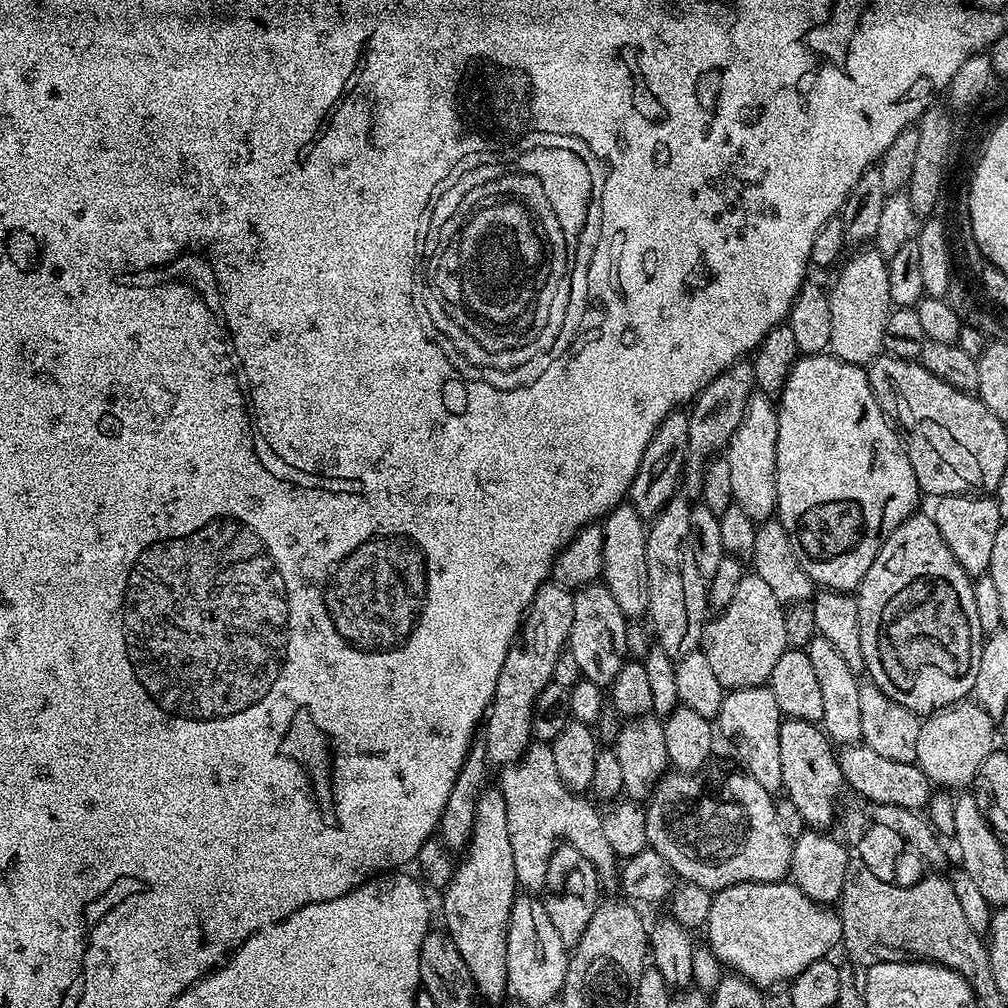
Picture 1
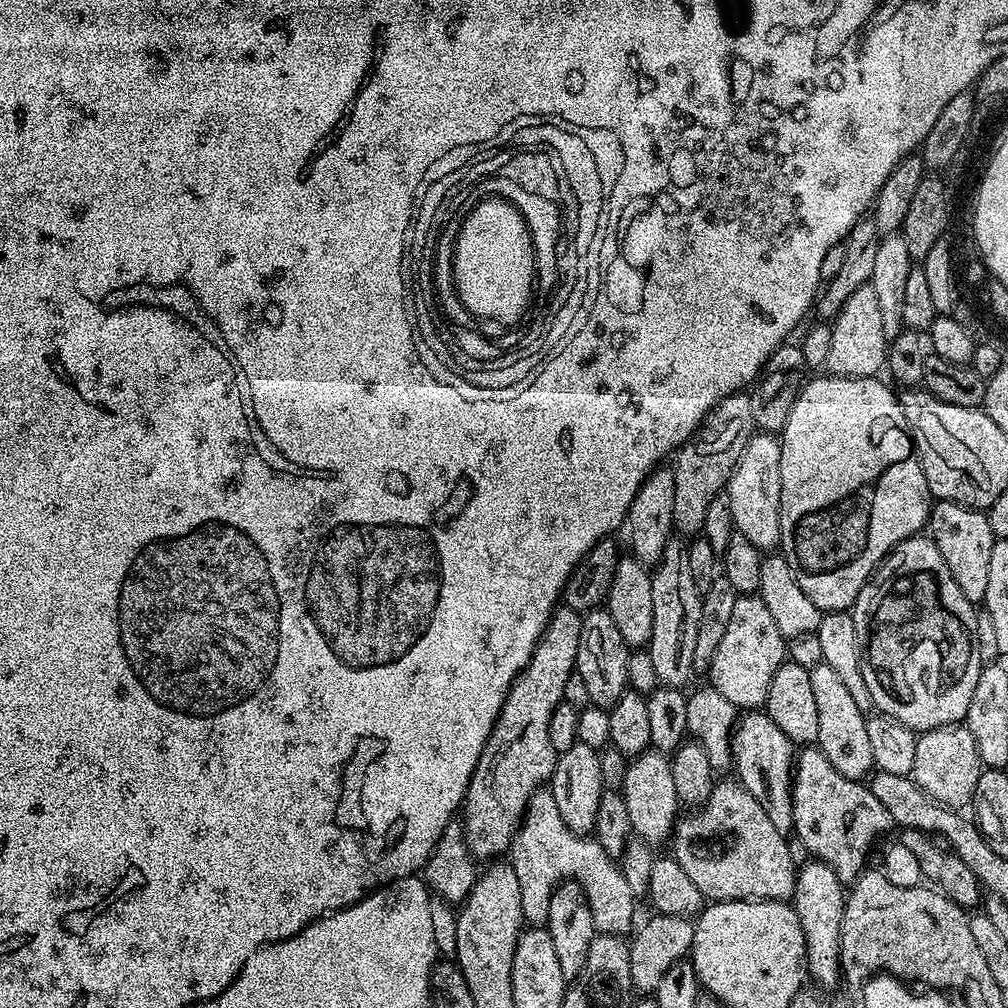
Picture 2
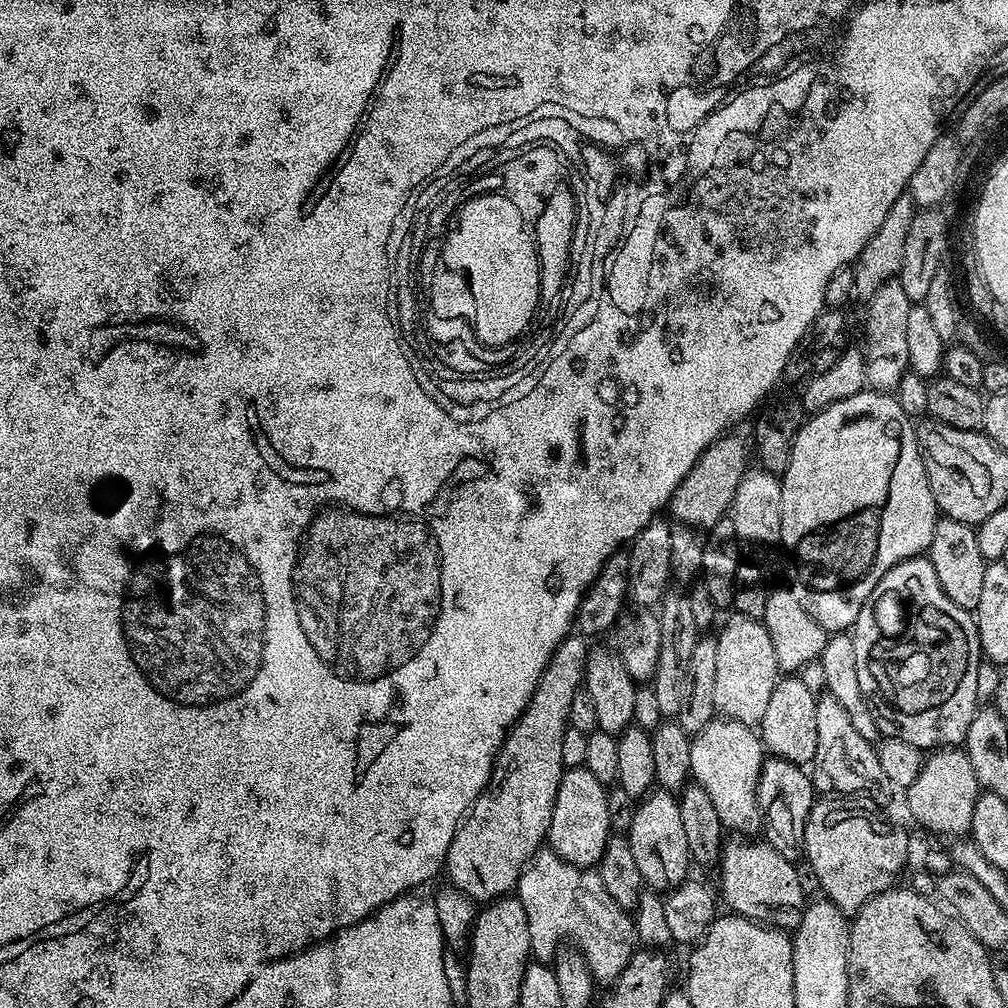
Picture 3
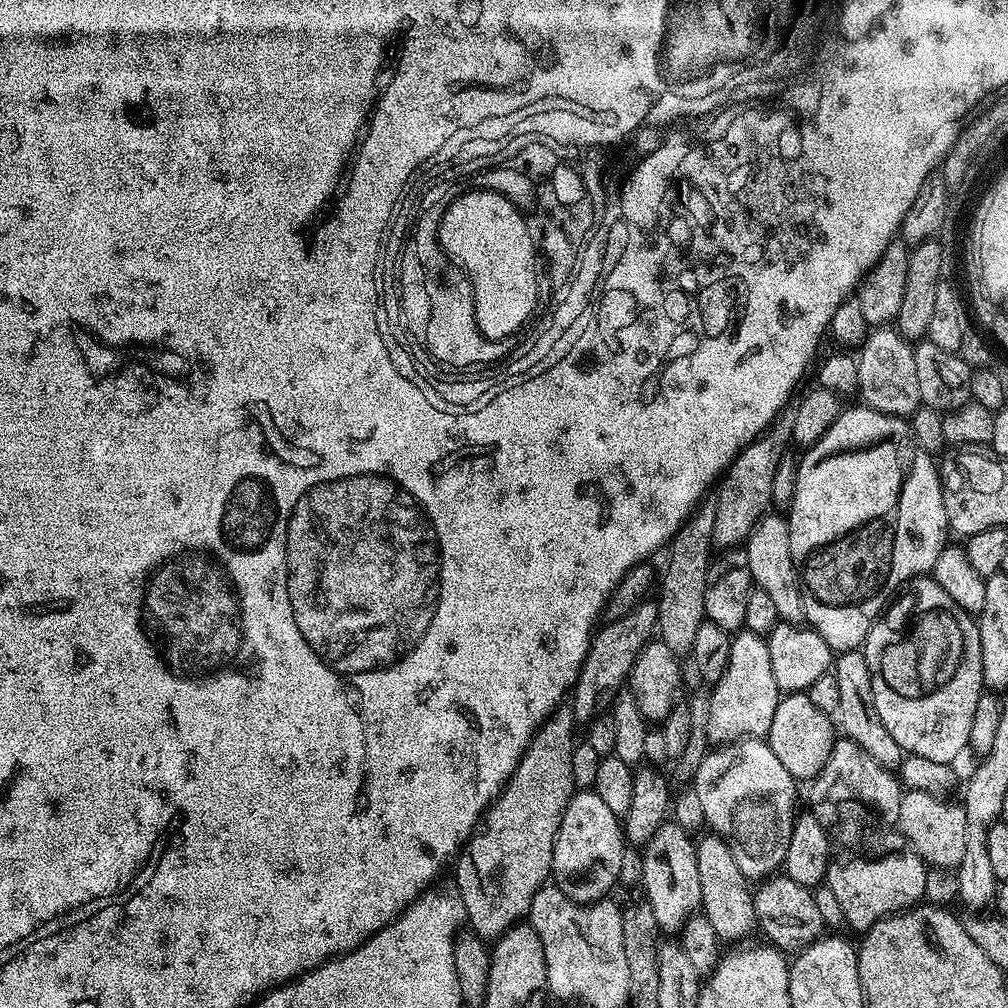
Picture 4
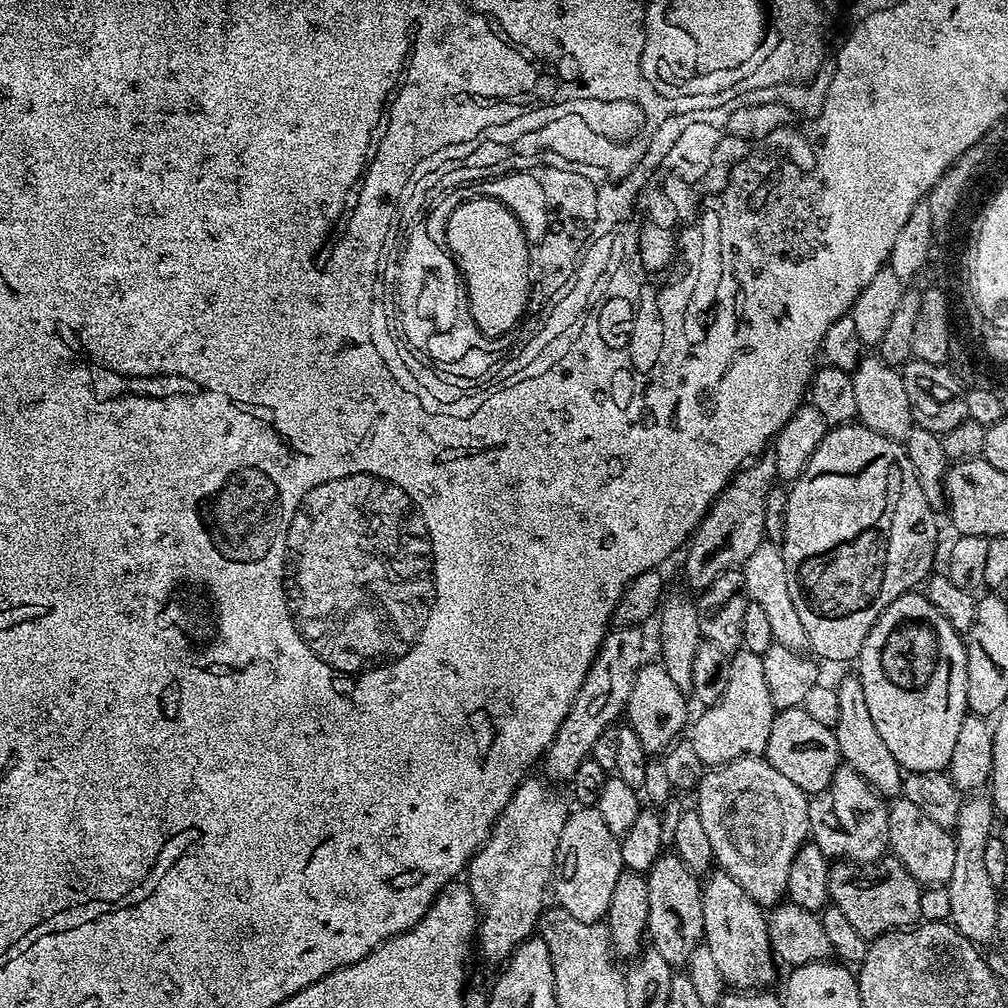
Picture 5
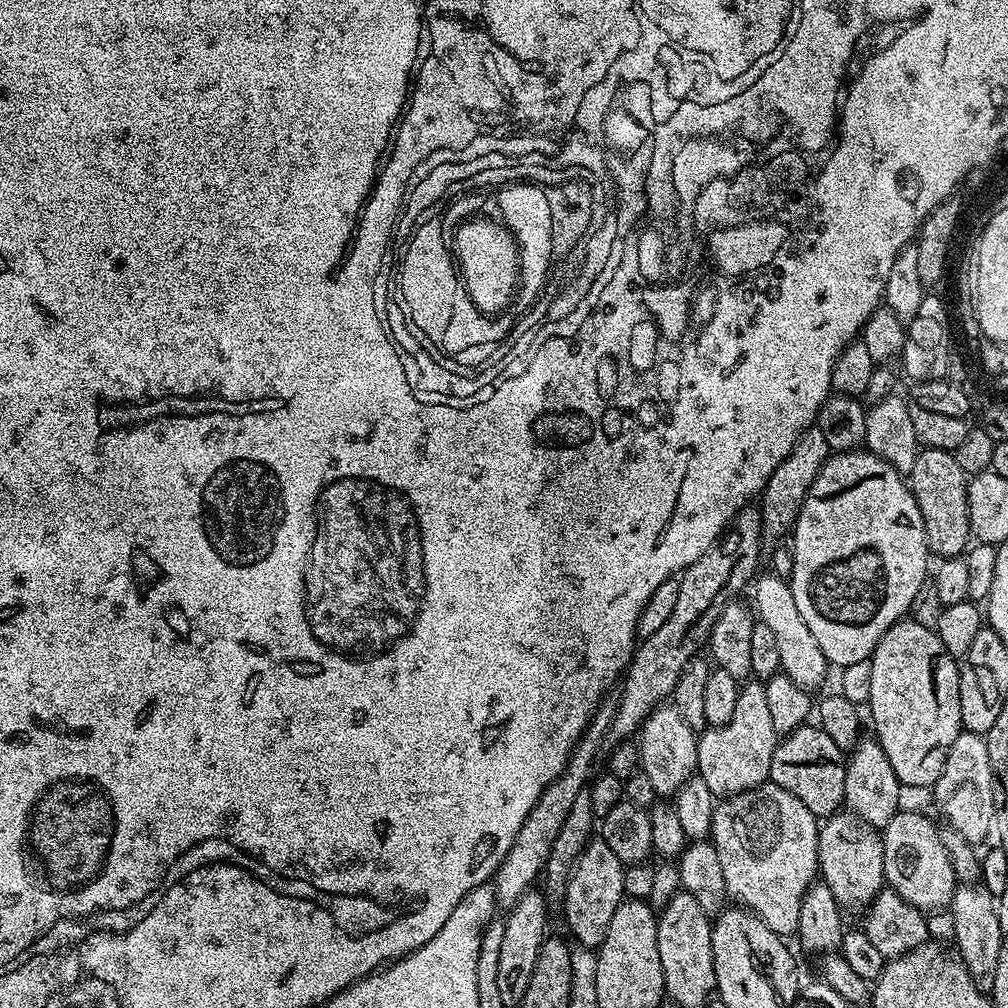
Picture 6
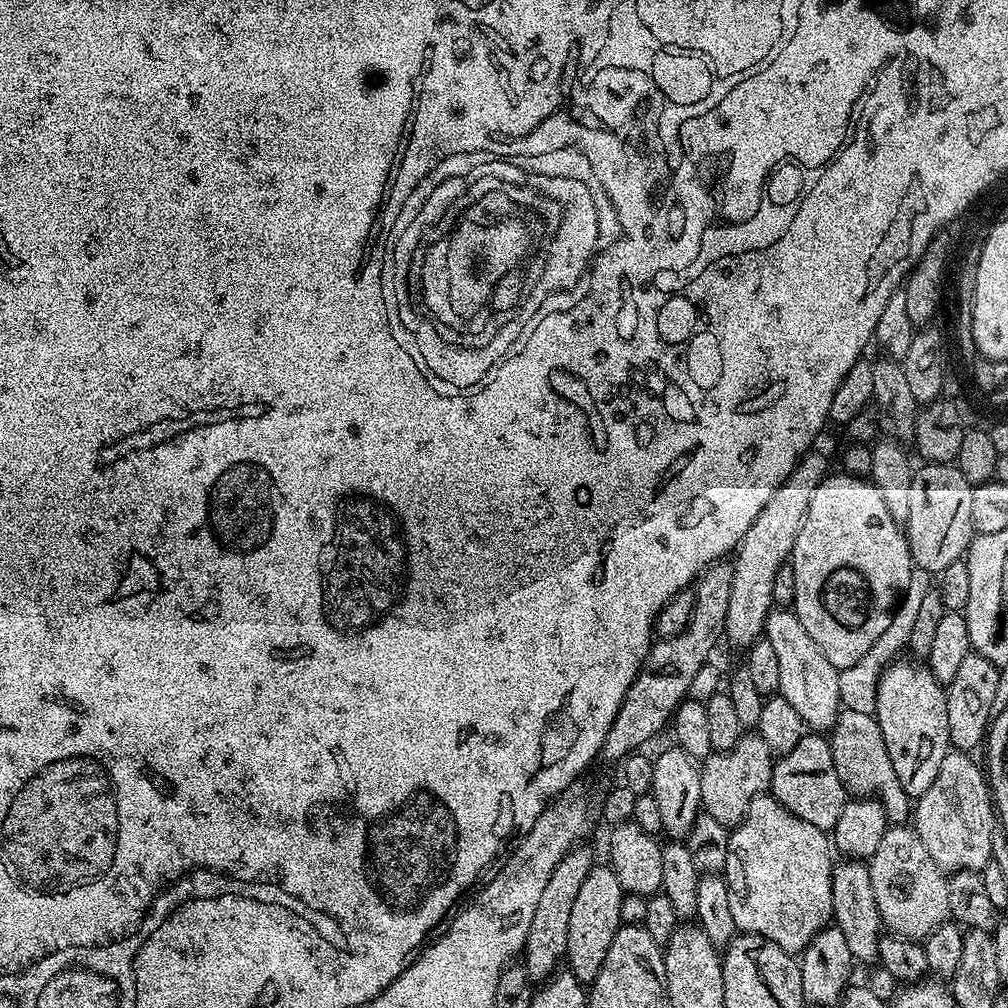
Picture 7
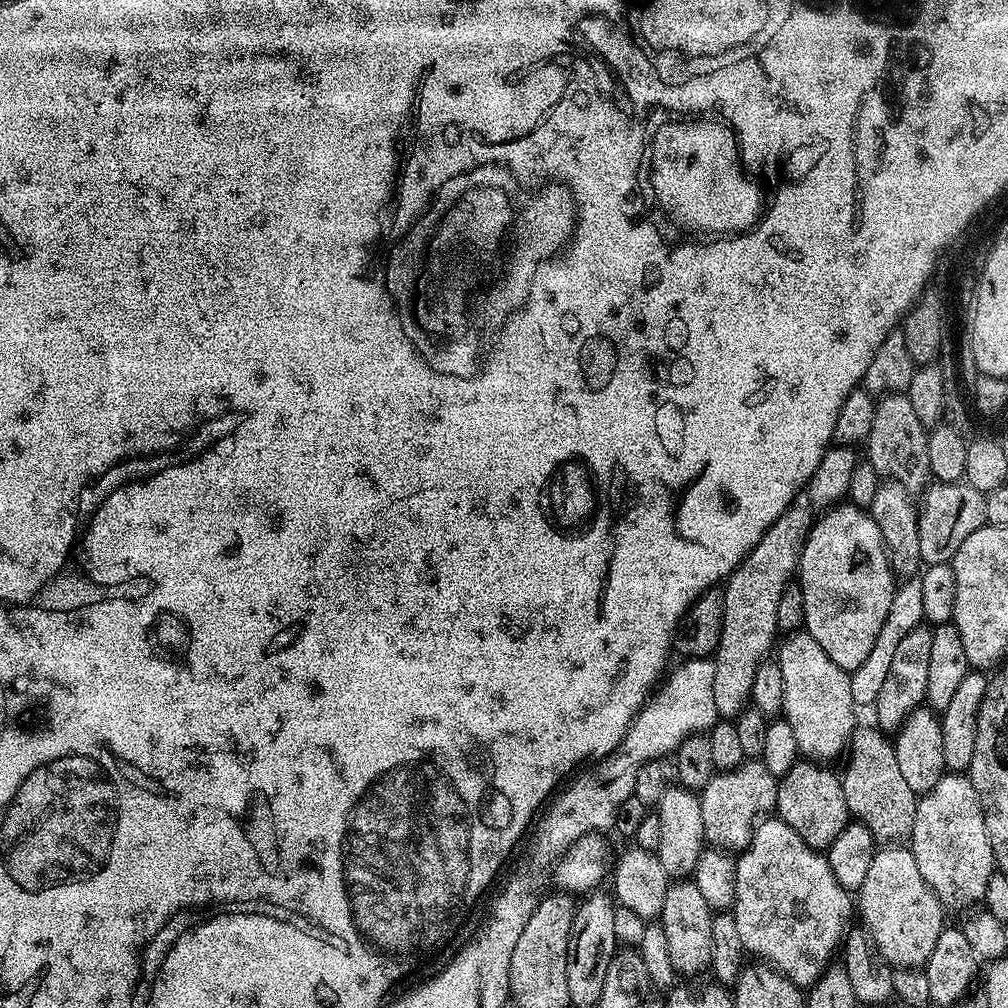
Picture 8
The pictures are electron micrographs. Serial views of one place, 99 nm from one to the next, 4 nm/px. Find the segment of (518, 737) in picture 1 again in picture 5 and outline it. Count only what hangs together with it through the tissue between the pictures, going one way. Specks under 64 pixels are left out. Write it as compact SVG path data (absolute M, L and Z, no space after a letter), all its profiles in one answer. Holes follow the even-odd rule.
M526 778L520 789L514 793L510 802L504 807L504 813L492 827L488 840L480 847L480 851L468 861L466 883L472 891L472 903L478 913L478 948L492 964L503 966L508 963L509 956L524 940L530 939L537 931L540 917L543 916L546 901L549 899L552 886L552 873L556 870L556 851L562 838L562 826L568 821L570 808L555 792L547 779L532 780Z

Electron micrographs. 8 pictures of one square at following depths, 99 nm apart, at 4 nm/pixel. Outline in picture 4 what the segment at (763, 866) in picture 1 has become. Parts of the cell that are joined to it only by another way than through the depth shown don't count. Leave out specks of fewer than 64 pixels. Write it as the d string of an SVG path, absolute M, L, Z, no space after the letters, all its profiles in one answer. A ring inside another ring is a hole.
M773 874L767 877L755 885L751 895L759 931L764 931L763 939L771 947L781 949L788 954L795 954L819 939L825 931L825 922L814 906L811 891L786 875Z

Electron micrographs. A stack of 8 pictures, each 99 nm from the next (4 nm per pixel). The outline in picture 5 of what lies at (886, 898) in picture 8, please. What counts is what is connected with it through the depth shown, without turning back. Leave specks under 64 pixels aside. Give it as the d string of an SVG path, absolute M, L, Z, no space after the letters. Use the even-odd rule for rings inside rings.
M903 798L891 801L888 810L888 843L891 855L904 865L921 886L947 885L950 874L954 874L955 835L925 814L914 802Z

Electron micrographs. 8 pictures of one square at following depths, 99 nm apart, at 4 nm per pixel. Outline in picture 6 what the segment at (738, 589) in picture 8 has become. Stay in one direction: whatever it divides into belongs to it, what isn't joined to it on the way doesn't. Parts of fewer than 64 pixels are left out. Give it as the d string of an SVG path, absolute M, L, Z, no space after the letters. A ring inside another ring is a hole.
M818 427L804 429L798 438L796 445L778 462L778 470L770 474L766 482L758 504L760 510L760 526L765 537L776 540L779 536L787 537L793 531L796 519L800 513L800 507L804 505L804 499L808 493L808 488L818 478L822 466L828 461L830 449L826 442L826 434Z

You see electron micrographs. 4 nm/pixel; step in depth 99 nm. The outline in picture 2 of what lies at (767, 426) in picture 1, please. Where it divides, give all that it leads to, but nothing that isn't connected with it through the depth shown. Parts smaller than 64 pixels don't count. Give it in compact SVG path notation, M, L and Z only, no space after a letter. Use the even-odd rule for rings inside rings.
M757 431L748 439L736 471L728 480L726 493L730 498L735 531L742 533L750 543L757 546L776 546L780 543L781 462L779 439L775 435Z

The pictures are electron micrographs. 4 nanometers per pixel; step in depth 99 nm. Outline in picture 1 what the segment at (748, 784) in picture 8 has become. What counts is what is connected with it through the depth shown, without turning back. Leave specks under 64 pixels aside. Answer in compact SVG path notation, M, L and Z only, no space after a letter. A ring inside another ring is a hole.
M744 574L738 582L737 590L734 591L734 598L705 623L702 651L706 654L710 667L714 669L714 675L718 677L718 682L724 689L759 688L767 685L770 674L774 674L774 666L778 663L778 658L782 658L782 654L790 647L786 638L785 611L785 605L781 604L778 598L774 598L770 586L766 586L762 578L758 578L755 574Z

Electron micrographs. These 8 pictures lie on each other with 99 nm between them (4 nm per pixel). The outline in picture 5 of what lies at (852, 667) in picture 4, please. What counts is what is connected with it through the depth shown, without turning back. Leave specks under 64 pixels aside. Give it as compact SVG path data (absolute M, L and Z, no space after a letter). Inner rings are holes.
M852 674L845 678L836 688L838 694L838 722L835 726L838 738L838 750L843 763L850 768L858 769L870 781L872 787L885 798L896 798L904 787L905 773L900 763L890 754L886 742L882 742L874 722L870 718L870 709L866 706L866 694L862 690L859 675Z

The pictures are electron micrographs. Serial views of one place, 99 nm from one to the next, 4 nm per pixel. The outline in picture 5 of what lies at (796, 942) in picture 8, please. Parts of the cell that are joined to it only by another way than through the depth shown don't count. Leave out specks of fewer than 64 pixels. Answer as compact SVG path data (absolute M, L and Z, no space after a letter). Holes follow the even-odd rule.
M749 754L705 771L694 795L694 811L702 818L719 871L730 874L756 904L781 903L788 890L790 864L810 836L809 793L778 774L763 755Z

